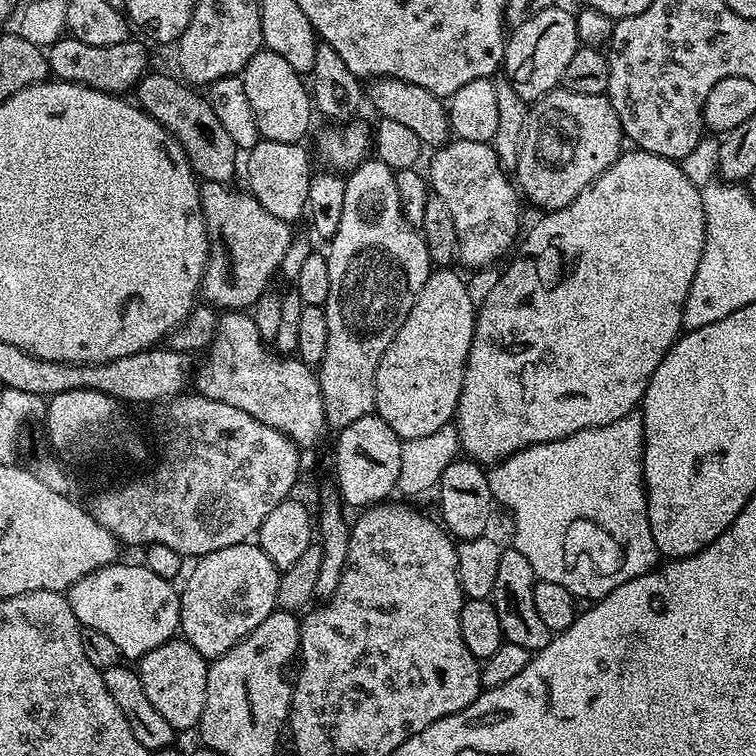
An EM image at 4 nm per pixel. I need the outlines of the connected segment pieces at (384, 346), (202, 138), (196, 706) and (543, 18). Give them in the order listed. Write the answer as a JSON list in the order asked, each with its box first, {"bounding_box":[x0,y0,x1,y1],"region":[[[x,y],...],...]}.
[{"bounding_box":[318,158,434,430],"region":[[[369,158],[351,172],[344,181],[346,199],[342,205],[342,223],[326,248],[330,266],[330,298],[323,309],[326,314],[326,354],[318,366],[322,402],[328,428],[339,430],[358,422],[358,418],[373,415],[376,410],[376,375],[378,362],[390,346],[394,334],[406,322],[406,314],[414,306],[428,275],[434,271],[431,256],[421,233],[404,217],[404,207],[398,198],[396,173],[382,161]]]},{"bounding_box":[134,70,240,183],"region":[[[155,70],[145,73],[134,89],[137,103],[179,141],[199,179],[231,183],[236,172],[236,156],[240,154],[236,143],[223,129],[207,97],[203,93],[198,94],[195,87],[179,77],[173,76]]]},{"bounding_box":[138,638,209,734],"region":[[[183,638],[167,640],[162,646],[154,646],[138,661],[138,671],[142,690],[146,690],[146,698],[170,722],[177,733],[184,734],[187,728],[195,729],[202,718],[202,706],[206,706],[206,678],[209,661],[204,659],[190,642]]]},{"bounding_box":[503,6,581,102],"region":[[[559,6],[547,8],[522,22],[522,26],[511,29],[504,45],[503,75],[514,86],[518,98],[535,102],[561,87],[566,65],[581,46],[575,15]]]}]

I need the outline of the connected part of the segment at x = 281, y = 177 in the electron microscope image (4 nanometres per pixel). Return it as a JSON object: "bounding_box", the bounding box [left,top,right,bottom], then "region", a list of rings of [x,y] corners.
{"bounding_box":[246,138,314,224],"region":[[[262,138],[246,152],[248,156],[247,191],[258,202],[262,202],[262,208],[268,213],[291,224],[295,223],[300,216],[302,218],[307,209],[310,182],[314,175],[313,157],[310,152],[310,157],[308,157],[308,152],[304,147],[303,143],[274,142]]]}

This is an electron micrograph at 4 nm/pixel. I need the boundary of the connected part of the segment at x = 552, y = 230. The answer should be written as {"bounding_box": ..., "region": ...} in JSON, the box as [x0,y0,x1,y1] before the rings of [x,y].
{"bounding_box":[454,151,704,466],"region":[[[621,151],[619,158],[592,185],[582,190],[582,194],[578,194],[574,202],[570,202],[565,208],[559,208],[557,212],[541,215],[541,220],[529,230],[528,237],[524,236],[519,241],[520,253],[493,282],[492,289],[484,296],[484,301],[479,301],[476,310],[476,333],[470,346],[462,394],[458,398],[454,417],[454,436],[455,439],[456,436],[460,439],[460,444],[464,447],[463,455],[481,466],[499,464],[501,460],[513,456],[515,452],[521,452],[524,448],[561,440],[570,434],[578,434],[578,430],[601,428],[637,411],[646,394],[646,386],[650,386],[650,378],[654,378],[654,370],[658,370],[658,362],[662,362],[664,355],[682,335],[684,303],[690,294],[694,274],[698,274],[698,262],[704,249],[704,203],[700,197],[700,189],[694,182],[690,182],[690,178],[686,178],[683,167],[677,161],[649,152],[631,151]]]}

